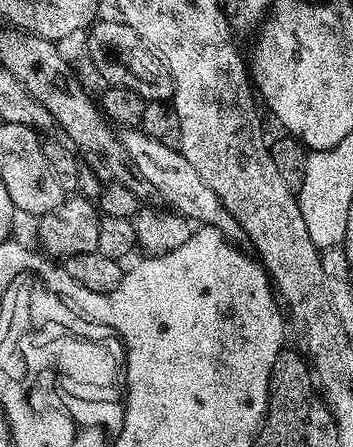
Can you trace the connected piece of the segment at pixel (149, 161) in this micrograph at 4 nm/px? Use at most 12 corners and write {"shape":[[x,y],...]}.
{"shape":[[139,129],[119,137],[140,178],[196,225],[245,238],[180,150]]}

